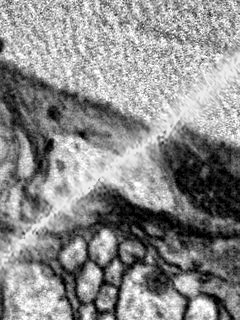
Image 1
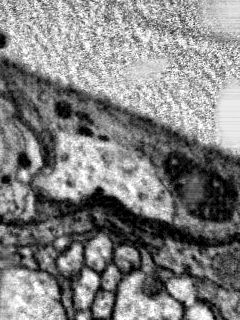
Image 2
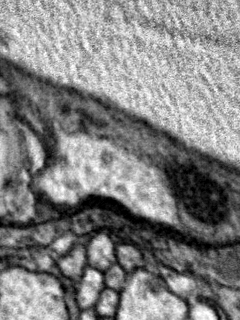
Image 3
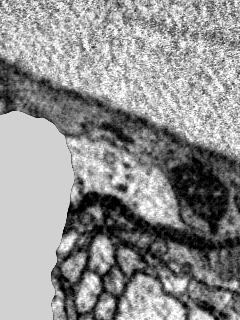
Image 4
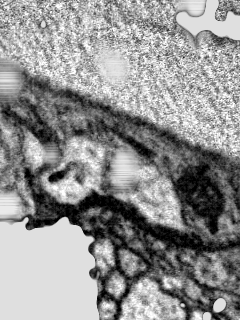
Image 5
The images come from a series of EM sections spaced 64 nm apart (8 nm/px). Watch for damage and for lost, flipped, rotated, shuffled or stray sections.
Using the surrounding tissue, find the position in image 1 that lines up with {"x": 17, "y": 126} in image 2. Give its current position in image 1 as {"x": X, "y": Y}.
{"x": 12, "y": 131}

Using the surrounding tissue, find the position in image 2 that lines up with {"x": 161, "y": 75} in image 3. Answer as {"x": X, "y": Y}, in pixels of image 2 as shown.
{"x": 161, "y": 73}

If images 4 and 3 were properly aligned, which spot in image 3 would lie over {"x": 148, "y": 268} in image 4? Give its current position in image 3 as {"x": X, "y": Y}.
{"x": 150, "y": 266}

